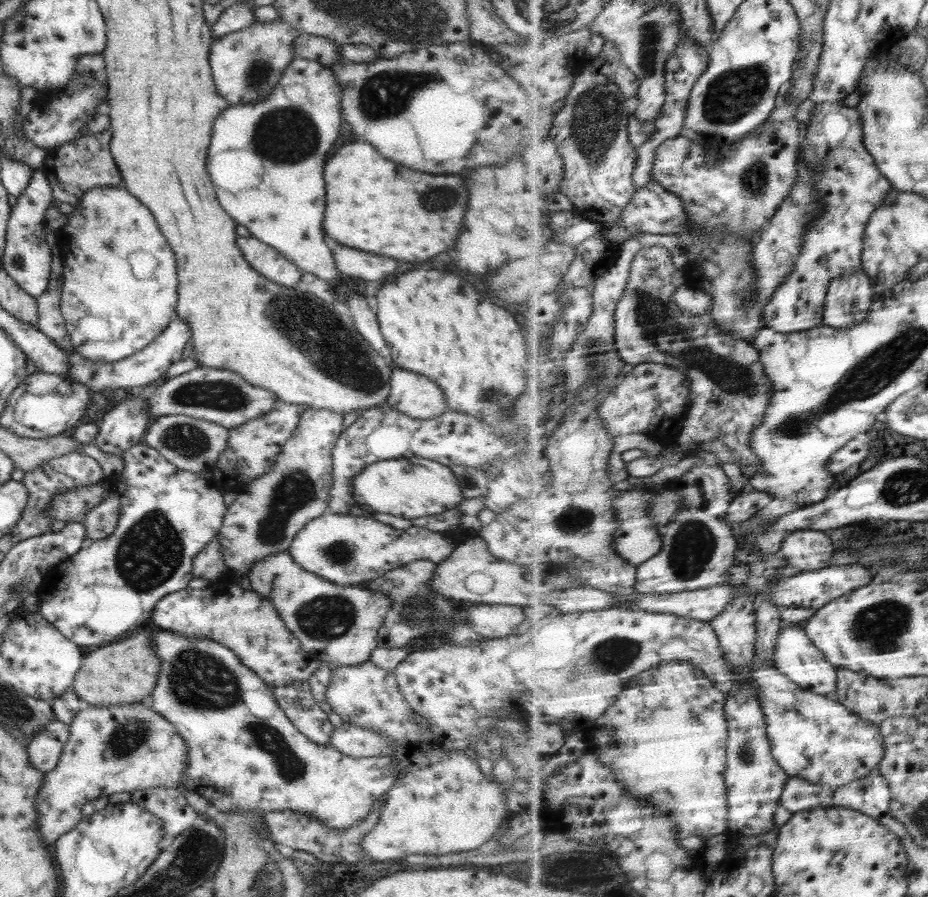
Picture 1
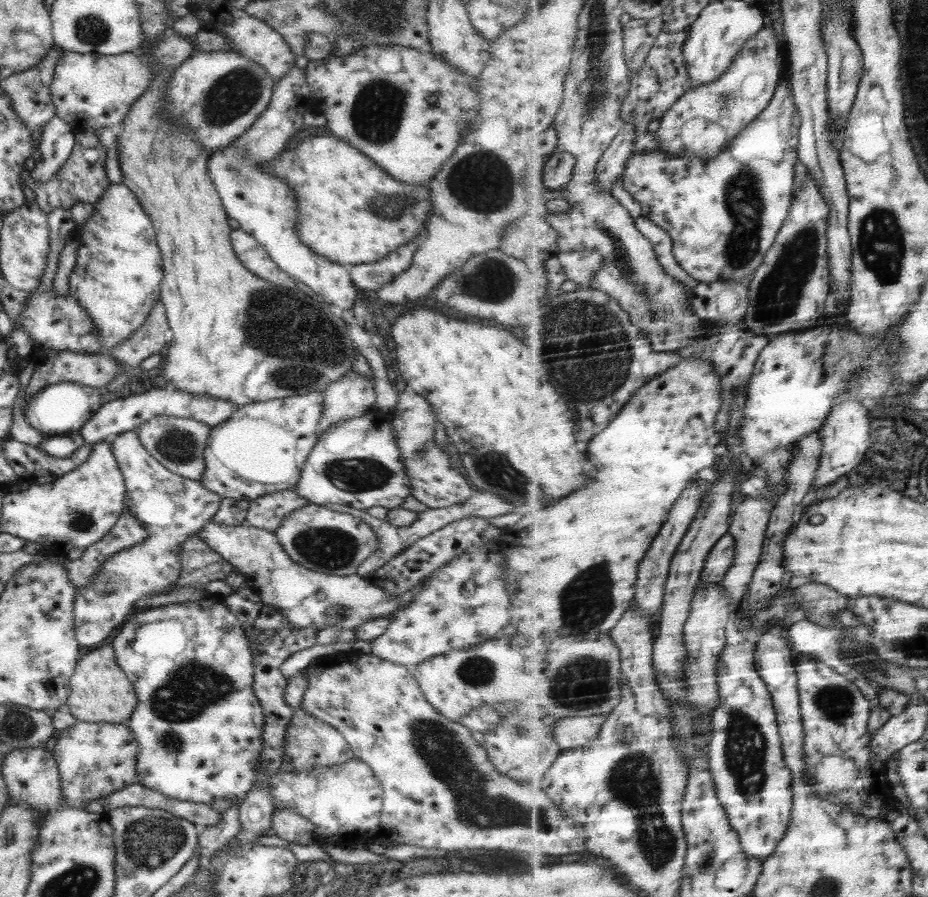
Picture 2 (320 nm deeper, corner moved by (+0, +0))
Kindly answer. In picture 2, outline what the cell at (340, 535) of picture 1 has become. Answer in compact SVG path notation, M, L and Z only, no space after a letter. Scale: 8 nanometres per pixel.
M308 504L289 512L275 530L278 543L294 562L313 572L335 576L356 574L360 563L378 550L378 537L369 524L350 514Z

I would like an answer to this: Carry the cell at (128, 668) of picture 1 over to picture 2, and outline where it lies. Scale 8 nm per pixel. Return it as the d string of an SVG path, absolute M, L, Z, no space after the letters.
M111 644L98 646L98 650L82 655L76 665L74 676L68 682L69 698L65 709L74 718L84 722L108 722L123 724L133 713L138 704L137 694L128 677L116 662L115 652Z

